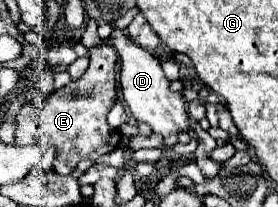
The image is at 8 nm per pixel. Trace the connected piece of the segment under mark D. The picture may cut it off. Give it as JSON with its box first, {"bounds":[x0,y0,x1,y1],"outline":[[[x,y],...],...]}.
{"bounds":[110,30,190,136],"outline":[[[114,30],[110,34],[110,42],[120,58],[120,90],[134,118],[140,122],[146,122],[154,134],[170,136],[170,134],[186,132],[190,128],[186,100],[182,98],[180,92],[170,90],[170,80],[164,76],[160,58],[136,46],[130,38],[124,36],[122,30]]]}

